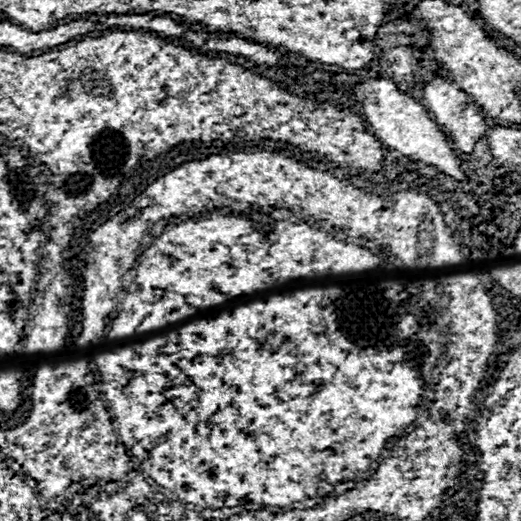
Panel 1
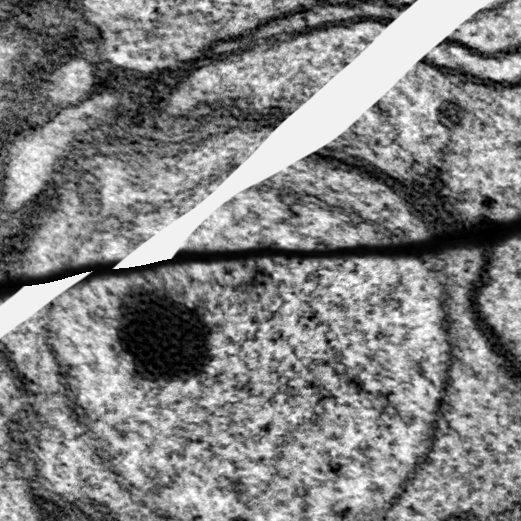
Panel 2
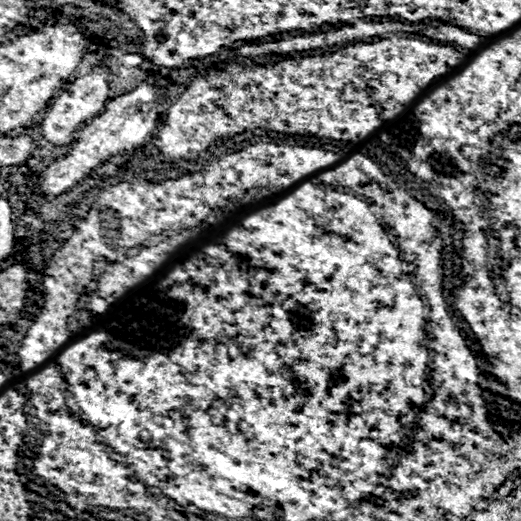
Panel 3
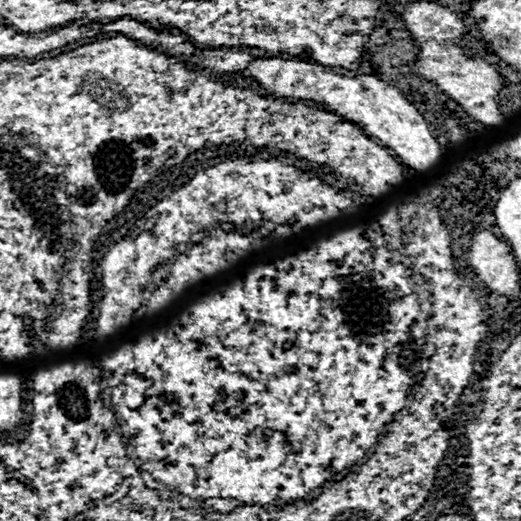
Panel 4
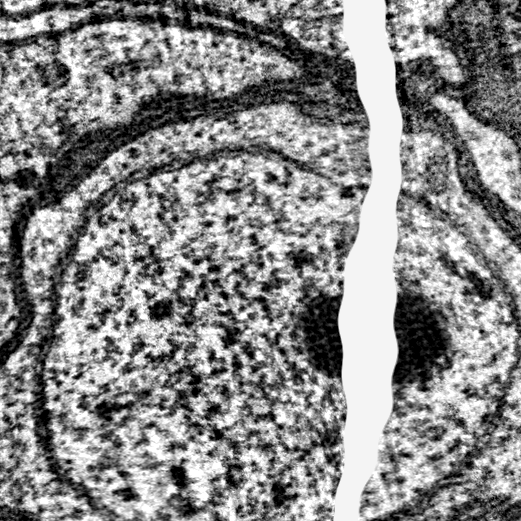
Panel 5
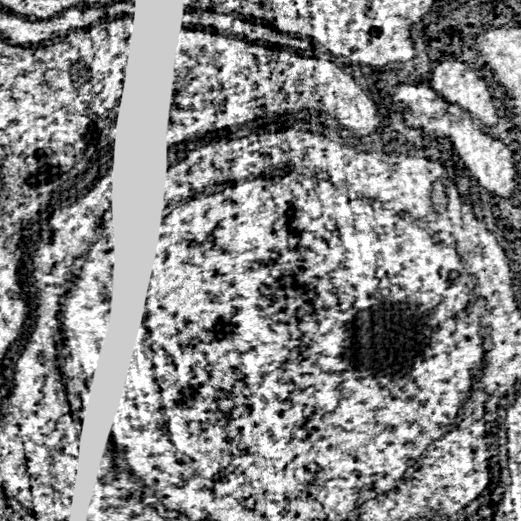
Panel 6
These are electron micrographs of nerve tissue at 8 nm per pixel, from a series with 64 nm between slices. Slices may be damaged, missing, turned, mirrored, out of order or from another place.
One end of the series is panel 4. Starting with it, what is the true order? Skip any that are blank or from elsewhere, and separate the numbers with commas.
4, 1, 3, 6, 2, 5

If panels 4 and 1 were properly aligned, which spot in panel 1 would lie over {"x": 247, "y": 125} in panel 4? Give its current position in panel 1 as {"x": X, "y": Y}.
{"x": 243, "y": 121}

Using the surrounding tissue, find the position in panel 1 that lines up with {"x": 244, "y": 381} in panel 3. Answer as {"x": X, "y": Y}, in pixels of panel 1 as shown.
{"x": 266, "y": 375}

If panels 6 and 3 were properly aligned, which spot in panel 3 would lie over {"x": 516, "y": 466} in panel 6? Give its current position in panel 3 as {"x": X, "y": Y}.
{"x": 2, "y": 452}

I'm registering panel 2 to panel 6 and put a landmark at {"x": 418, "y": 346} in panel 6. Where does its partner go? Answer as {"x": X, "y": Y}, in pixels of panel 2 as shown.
{"x": 129, "y": 341}

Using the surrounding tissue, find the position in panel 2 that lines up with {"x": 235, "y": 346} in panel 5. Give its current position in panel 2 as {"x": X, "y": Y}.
{"x": 272, "y": 345}

